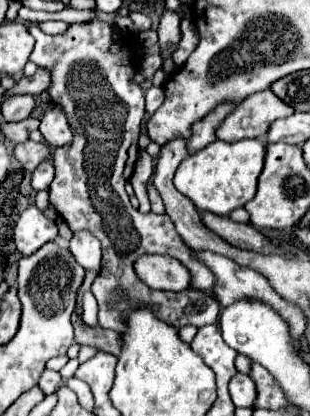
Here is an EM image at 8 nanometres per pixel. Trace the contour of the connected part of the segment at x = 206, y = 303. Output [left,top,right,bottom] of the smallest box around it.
[29,21,218,333]

